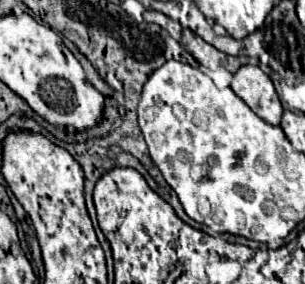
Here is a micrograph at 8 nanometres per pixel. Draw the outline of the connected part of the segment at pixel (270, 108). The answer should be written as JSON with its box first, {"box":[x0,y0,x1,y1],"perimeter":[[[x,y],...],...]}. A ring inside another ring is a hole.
{"box":[230,66,282,126],"perimeter":[[[242,66],[230,88],[268,124],[278,126],[282,118],[282,104],[270,78],[258,66]]]}

